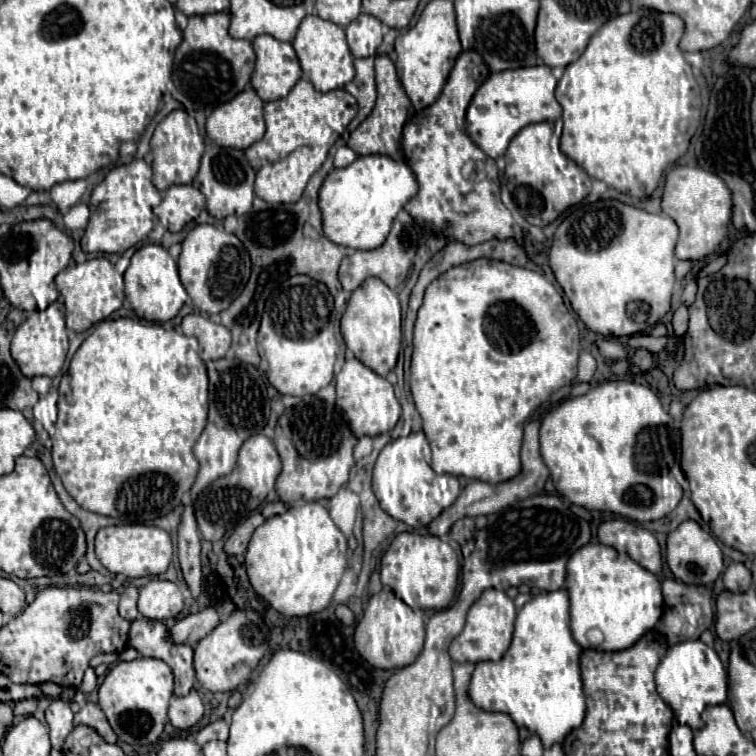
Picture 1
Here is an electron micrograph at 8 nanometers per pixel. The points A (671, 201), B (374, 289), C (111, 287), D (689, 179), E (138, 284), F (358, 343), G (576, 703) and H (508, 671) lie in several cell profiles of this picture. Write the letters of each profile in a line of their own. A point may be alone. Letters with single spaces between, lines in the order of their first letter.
A D
B F
C
E
G H

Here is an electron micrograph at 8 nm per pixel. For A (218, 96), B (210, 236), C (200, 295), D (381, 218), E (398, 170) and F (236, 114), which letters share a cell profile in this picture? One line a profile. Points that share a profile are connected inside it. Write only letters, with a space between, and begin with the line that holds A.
A
B C
D E
F

